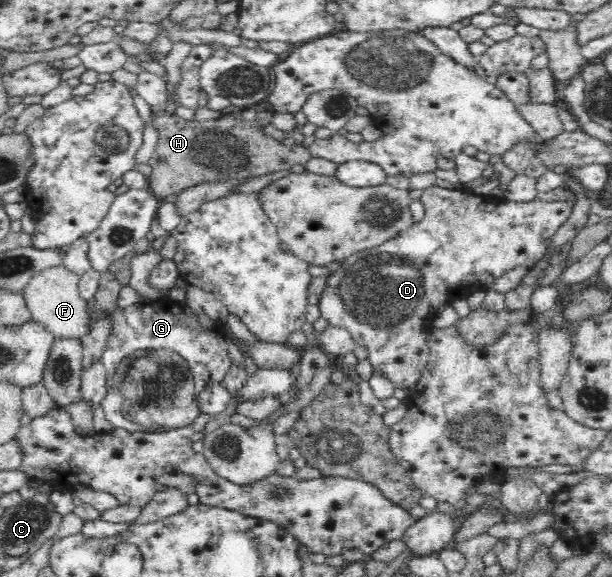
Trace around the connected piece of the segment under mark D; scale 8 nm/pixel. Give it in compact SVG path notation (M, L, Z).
M434 185L424 190L421 196L421 201L425 205L424 217L416 222L410 229L401 231L397 236L390 238L388 241L377 245L369 250L357 252L350 255L349 258L340 261L340 267L336 271L330 273L327 277L326 289L322 292L319 299L319 310L321 317L330 322L330 326L344 327L351 333L355 347L364 346L367 351L367 358L369 359L374 370L380 370L398 389L411 388L419 382L422 377L422 372L427 368L429 362L429 343L428 338L430 331L433 328L435 311L445 302L454 302L457 298L467 298L470 294L476 293L488 285L493 284L496 279L502 277L506 271L516 269L517 267L524 267L527 270L532 269L541 261L548 251L548 247L552 245L552 237L558 233L558 229L570 219L572 207L560 207L566 205L566 201L540 201L538 198L530 200L529 202L515 202L507 200L505 197L475 195L473 192L466 189L452 190L442 189Z

